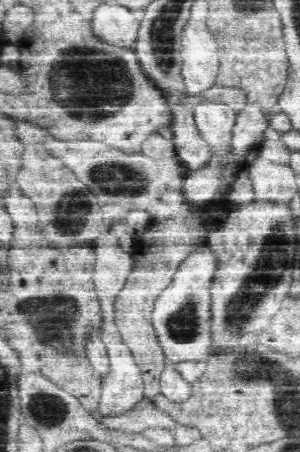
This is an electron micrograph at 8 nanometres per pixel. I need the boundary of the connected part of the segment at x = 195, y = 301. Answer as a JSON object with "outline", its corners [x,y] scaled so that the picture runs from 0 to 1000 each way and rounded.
{"outline":[[[693,524],[693,542],[653,542],[627,569],[600,582],[600,591],[587,595],[580,622],[567,624],[560,639],[547,639],[530,655],[527,666],[517,668],[513,679],[513,719],[520,732],[533,741],[533,754],[547,763],[547,781],[560,785],[567,799],[673,799],[690,801],[693,790],[720,779],[717,765],[717,670],[710,666],[707,635],[713,617],[720,617],[720,600],[727,600],[730,569],[720,555],[700,542],[700,524]]]}

